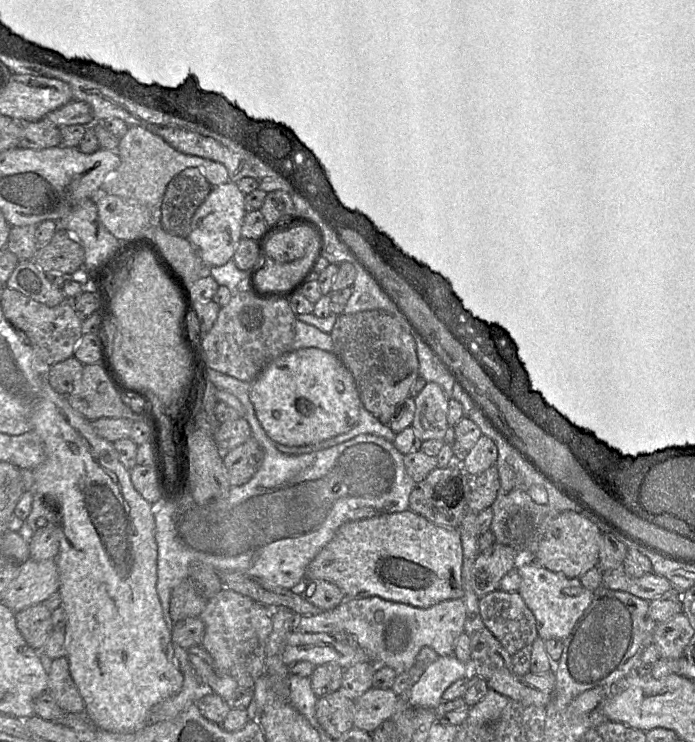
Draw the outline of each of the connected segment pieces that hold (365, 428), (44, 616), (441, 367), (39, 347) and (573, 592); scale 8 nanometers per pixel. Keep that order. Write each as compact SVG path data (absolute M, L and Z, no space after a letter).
M361 405L361 413L358 424L345 433L336 435L334 437L325 439L323 441L319 441L307 445L286 446L277 443L276 447L282 453L299 455L299 454L311 453L332 447L334 445L348 441L361 434L377 435L383 437L384 439L390 442L393 442L396 437L396 434L391 430L391 428L388 425L383 425L377 418L375 418L370 412L368 412Z
M44 604L27 607L15 614L16 625L26 643L34 650L41 651L51 633L52 612Z
M421 336L414 337L417 345L417 356L419 360L419 376L427 381L427 383L438 384L448 399L452 398L455 386L455 378L449 369L441 362L437 355L423 341Z
M8 287L2 288L1 308L5 319L33 348L38 357L51 366L73 356L82 333L82 320L77 316L70 301L48 307Z
M522 558L516 566L521 576L518 592L536 619L538 637L544 641L567 638L594 598L594 592L585 588L579 578L567 578L546 569L534 560Z

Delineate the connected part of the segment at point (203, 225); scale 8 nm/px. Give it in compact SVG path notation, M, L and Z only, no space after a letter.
M228 181L212 187L205 201L196 210L187 239L206 267L222 266L233 258L242 238L241 230L247 213L245 196L236 183Z

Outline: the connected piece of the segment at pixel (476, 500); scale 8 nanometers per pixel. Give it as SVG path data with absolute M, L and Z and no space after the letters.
M493 465L471 478L471 490L468 493L468 509L474 513L489 508L494 503L500 488L498 469Z

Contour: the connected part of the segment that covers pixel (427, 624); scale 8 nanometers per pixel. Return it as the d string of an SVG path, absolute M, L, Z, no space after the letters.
M371 596L346 598L332 610L303 615L297 632L349 633L371 662L394 668L399 673L415 665L423 647L432 648L439 656L453 655L454 642L464 632L465 620L466 605L462 598L441 601L429 608L419 608Z

